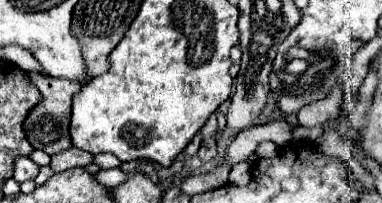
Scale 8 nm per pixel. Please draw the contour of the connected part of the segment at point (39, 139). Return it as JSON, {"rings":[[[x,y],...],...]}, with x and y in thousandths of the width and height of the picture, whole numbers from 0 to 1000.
{"rings":[[[58,345],[63,365],[63,394],[73,394],[79,414],[89,414],[110,483],[105,502],[73,552],[68,591],[63,591],[63,660],[68,660],[68,690],[99,729],[99,739],[115,739],[120,759],[147,759],[157,739],[173,739],[188,719],[183,700],[183,660],[178,660],[178,611],[183,611],[183,493],[188,493],[188,463],[199,463],[199,443],[209,443],[209,414],[194,404],[194,394],[173,394],[173,384],[147,384],[147,374],[120,374],[120,365],[105,365],[105,355],[68,355]]]}

